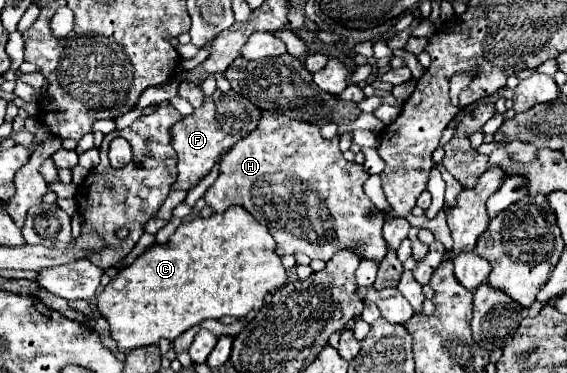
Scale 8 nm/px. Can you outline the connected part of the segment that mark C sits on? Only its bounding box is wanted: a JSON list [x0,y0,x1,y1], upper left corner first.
[96,206,288,352]

